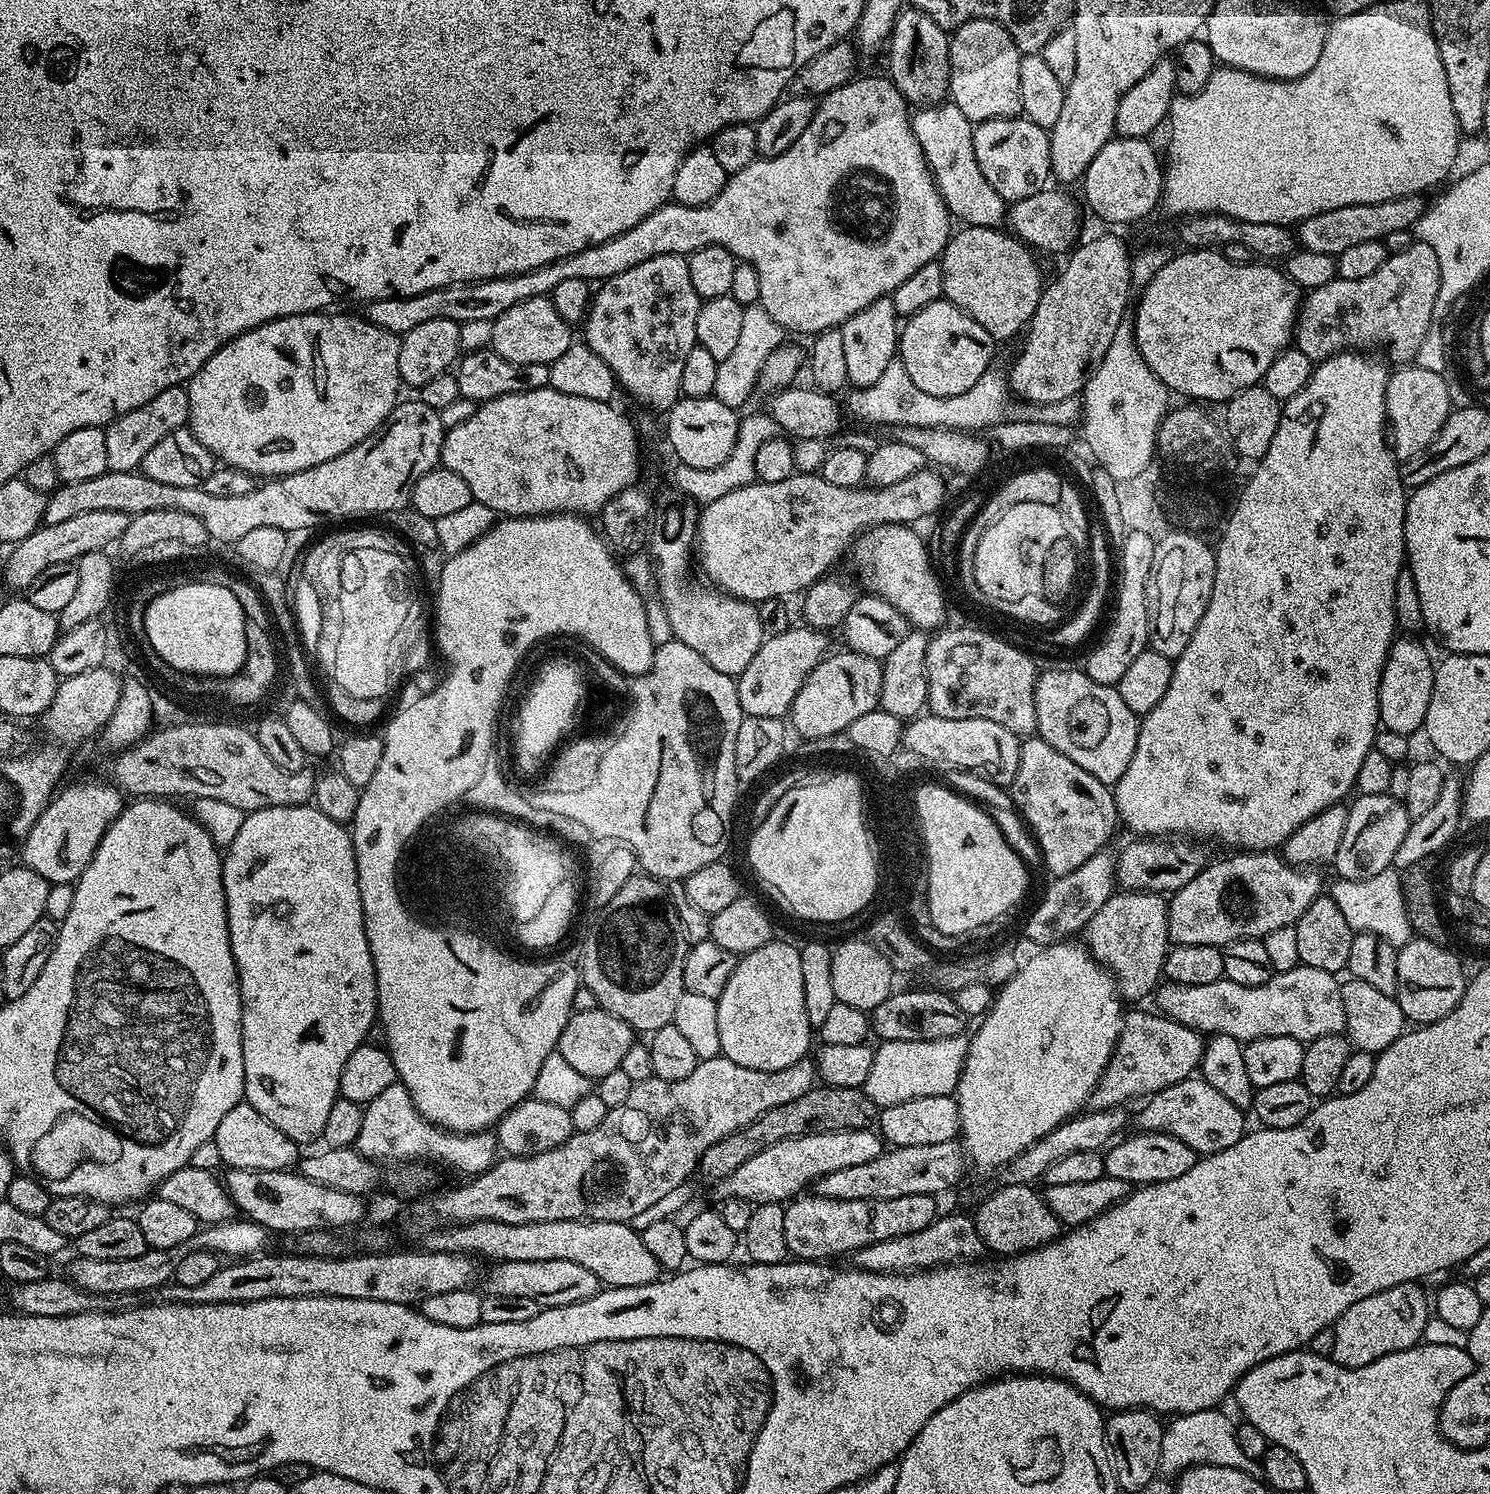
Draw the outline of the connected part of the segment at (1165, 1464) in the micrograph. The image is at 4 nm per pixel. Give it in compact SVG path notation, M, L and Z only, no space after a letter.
M1219 1407L1210 1410L1198 1410L1194 1414L1173 1416L1164 1424L1162 1434L1162 1454L1160 1455L1160 1472L1163 1475L1179 1477L1181 1472L1193 1468L1196 1464L1213 1464L1227 1468L1243 1468L1254 1477L1262 1472L1261 1465L1246 1458L1238 1447L1236 1424Z

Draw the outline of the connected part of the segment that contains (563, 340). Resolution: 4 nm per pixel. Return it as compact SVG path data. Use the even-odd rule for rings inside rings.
M535 296L526 302L518 302L518 306L510 306L499 316L497 320L492 321L492 342L491 351L502 357L506 362L517 366L535 364L537 366L547 366L557 360L560 355L566 354L566 350L574 342L572 336L573 329L558 314L558 310L552 305L548 296Z

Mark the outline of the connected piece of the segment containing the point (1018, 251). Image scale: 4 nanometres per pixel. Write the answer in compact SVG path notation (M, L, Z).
M961 227L949 239L938 260L942 274L942 286L944 287L943 299L949 300L951 304L958 306L970 318L974 318L974 322L978 322L978 326L982 326L982 330L990 333L993 340L1003 342L1003 340L1010 339L1011 336L1018 335L1017 337L1019 337L1025 331L1032 315L1035 314L1044 289L1040 268L1036 265L1036 260L1032 255L1034 252L1031 247L999 227Z

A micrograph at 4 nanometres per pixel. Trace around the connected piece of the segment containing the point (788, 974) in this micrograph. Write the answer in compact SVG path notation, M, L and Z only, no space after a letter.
M774 938L766 946L736 961L734 974L726 982L726 990L716 1000L718 1010L718 1042L720 1051L730 1062L763 1072L782 1070L794 1062L805 1059L813 1047L814 1025L806 1018L806 997L802 995L802 958L797 945Z

